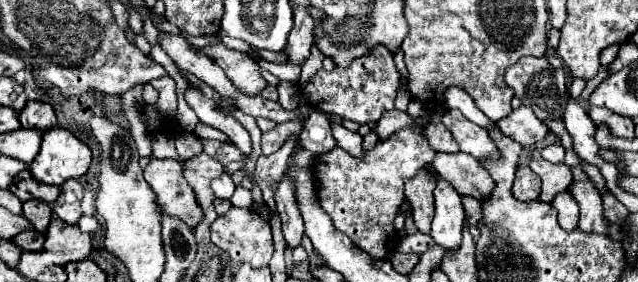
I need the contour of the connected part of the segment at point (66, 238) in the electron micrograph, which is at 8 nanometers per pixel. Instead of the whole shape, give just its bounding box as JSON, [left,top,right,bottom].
[45,218,93,266]

